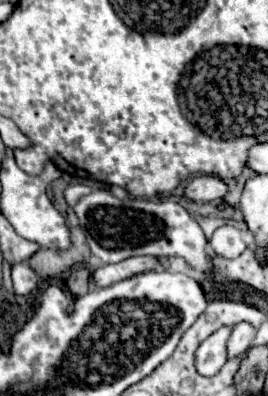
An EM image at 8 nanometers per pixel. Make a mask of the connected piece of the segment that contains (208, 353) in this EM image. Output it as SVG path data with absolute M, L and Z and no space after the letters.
M222 326L214 334L210 334L196 350L196 368L202 376L214 376L228 358L228 338L232 334L232 326Z

